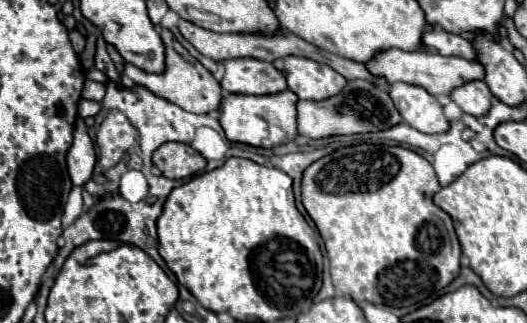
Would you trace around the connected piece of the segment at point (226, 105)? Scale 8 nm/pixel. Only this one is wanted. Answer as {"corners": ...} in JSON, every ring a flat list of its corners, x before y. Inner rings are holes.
{"corners":[[281,91,281,93,273,93,273,95,225,95,221,101,221,109,219,109,219,123,227,135,229,141,233,143,247,143,253,147,261,145,261,139,267,137,267,125,277,125,285,131,287,139,295,139,295,93]]}

